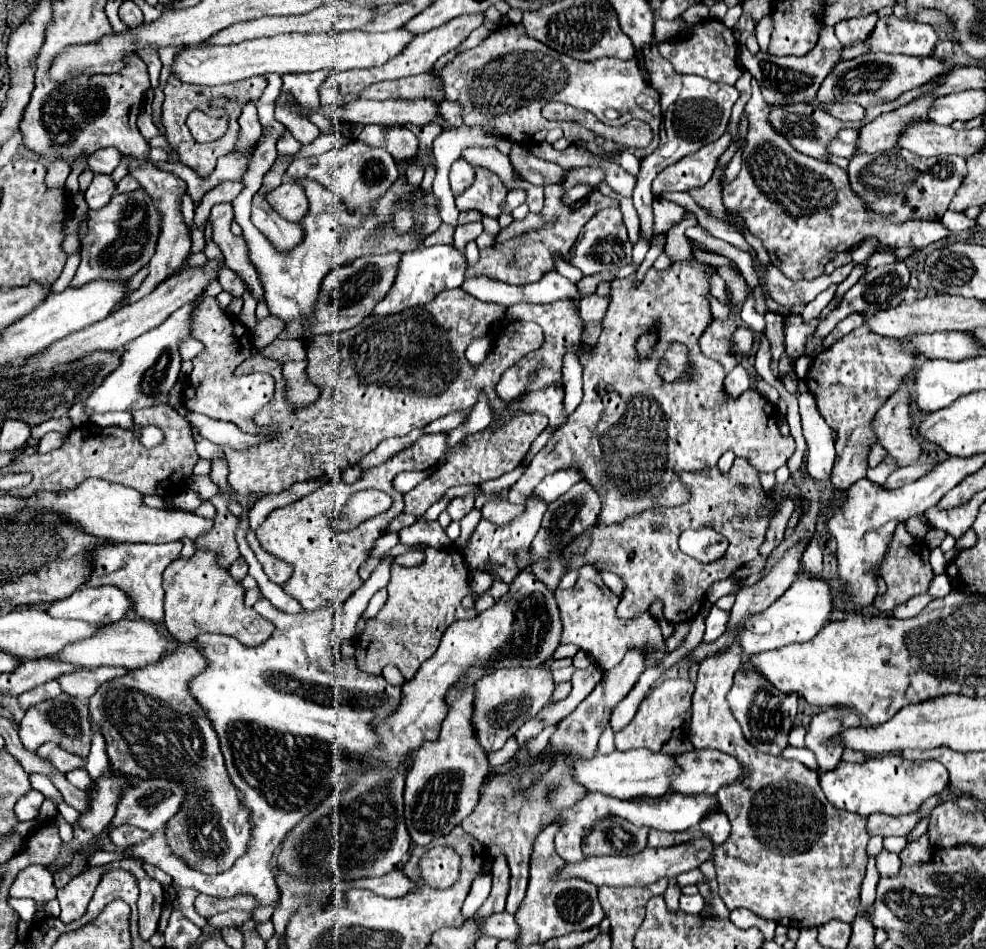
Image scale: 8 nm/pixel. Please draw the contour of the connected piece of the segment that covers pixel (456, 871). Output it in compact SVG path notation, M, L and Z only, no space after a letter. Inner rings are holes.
M432 847L420 861L424 881L434 889L454 885L460 875L460 857L450 847Z

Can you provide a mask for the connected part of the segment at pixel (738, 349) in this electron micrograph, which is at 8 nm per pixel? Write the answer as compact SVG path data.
M740 327L732 335L732 353L738 357L750 355L750 351L752 351L752 333L748 333L746 329L748 327Z

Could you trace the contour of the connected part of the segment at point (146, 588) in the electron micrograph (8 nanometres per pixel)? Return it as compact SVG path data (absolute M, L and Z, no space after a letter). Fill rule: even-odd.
M166 543L166 545L114 545L114 547L94 547L88 557L94 563L94 571L88 579L90 587L98 585L114 585L124 593L130 593L130 601L134 601L132 611L144 621L152 623L162 637L168 639L168 629L162 621L164 613L164 589L162 589L162 571L180 557L182 543Z

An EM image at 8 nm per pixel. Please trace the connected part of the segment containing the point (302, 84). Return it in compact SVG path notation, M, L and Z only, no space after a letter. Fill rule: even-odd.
M322 69L322 71L306 73L306 75L284 75L282 77L282 91L290 93L296 101L300 101L304 105L308 103L308 105L316 107L320 103L316 91L322 85L322 81L331 73L328 69Z

